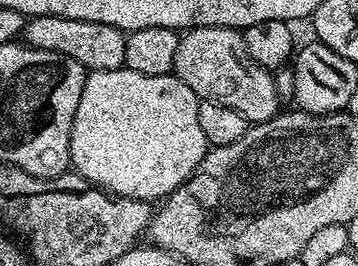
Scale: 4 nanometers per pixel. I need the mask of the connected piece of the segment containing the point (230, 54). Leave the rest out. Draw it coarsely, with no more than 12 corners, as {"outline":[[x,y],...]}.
{"outline":[[198,27],[172,73],[249,123],[282,105],[239,29]]}

